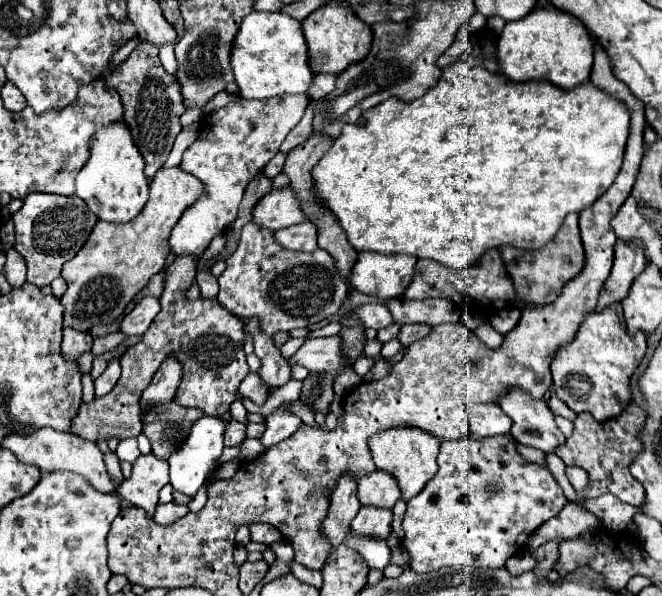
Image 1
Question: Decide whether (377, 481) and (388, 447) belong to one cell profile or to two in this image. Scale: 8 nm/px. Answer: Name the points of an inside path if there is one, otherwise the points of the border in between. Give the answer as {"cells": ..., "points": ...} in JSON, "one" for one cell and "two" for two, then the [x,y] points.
{"cells":"two","points":[[377,470],[384,471],[385,473],[390,473],[390,476],[394,477],[394,480],[397,481],[397,485],[401,490],[400,500]]}

